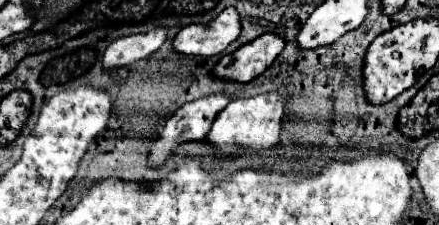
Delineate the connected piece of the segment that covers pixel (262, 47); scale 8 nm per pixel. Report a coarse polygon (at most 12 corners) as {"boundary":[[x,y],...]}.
{"boundary":[[265,33],[221,57],[211,75],[247,83],[283,51],[283,39]]}

